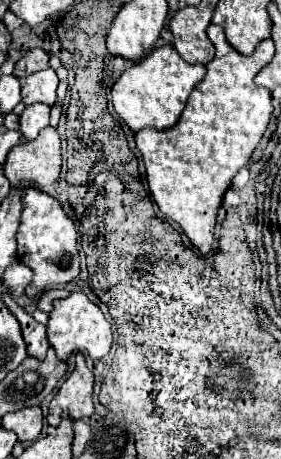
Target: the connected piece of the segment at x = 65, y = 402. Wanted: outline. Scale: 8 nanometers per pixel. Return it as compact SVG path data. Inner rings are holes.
M76 355L76 369L68 375L68 379L62 383L62 387L50 401L46 421L52 427L58 427L58 423L62 421L62 411L68 411L72 419L90 417L94 413L92 393L94 393L94 373L86 367L84 355Z

